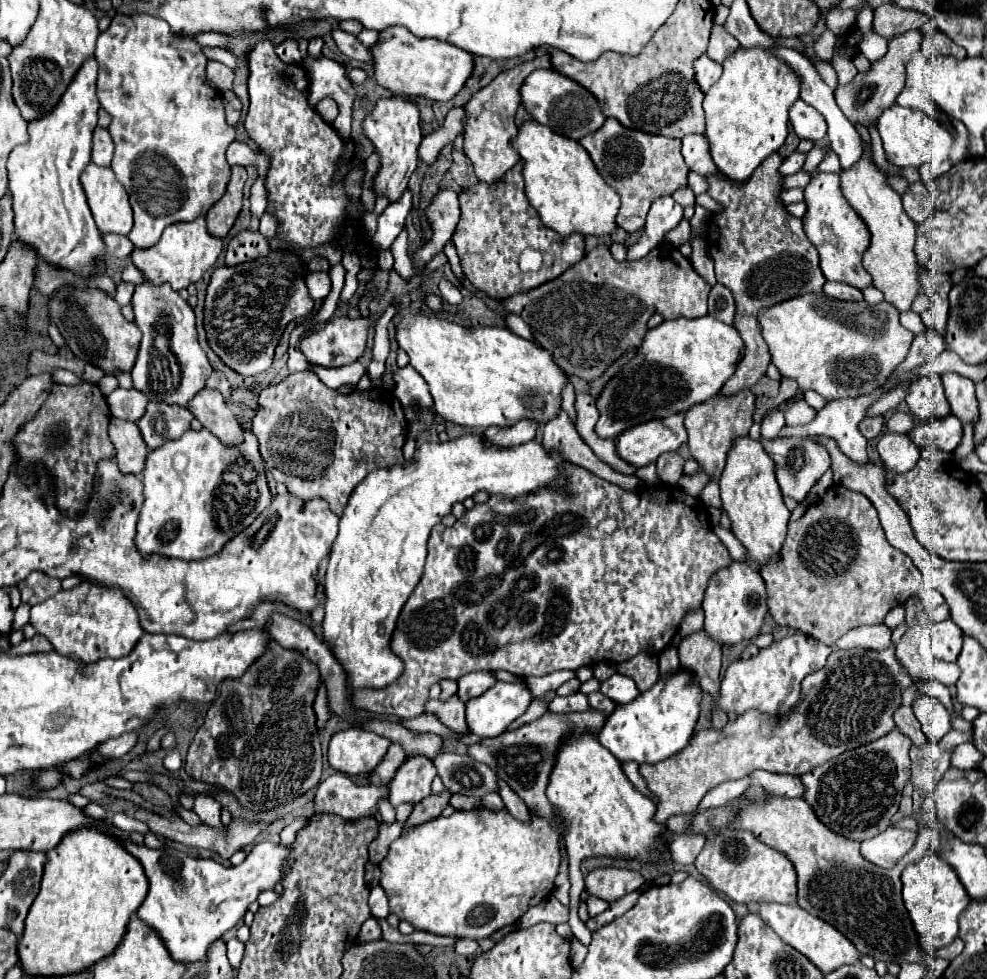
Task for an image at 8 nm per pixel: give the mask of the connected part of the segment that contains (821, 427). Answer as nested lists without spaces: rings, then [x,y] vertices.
[[[874,391],[872,395],[862,395],[862,397],[856,397],[856,399],[838,399],[838,401],[830,401],[824,409],[818,411],[816,419],[806,423],[806,427],[782,427],[778,437],[818,437],[818,435],[824,435],[824,437],[830,437],[838,443],[840,451],[852,459],[854,463],[868,463],[868,455],[866,455],[866,439],[862,437],[862,433],[858,431],[858,423],[864,419],[864,413],[866,409],[880,397],[882,393],[880,391]]]

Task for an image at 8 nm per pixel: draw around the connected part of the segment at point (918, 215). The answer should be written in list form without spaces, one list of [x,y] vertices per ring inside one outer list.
[[[916,181],[916,183],[910,183],[906,193],[902,195],[902,205],[904,205],[904,211],[908,213],[908,217],[914,219],[914,223],[924,223],[924,219],[928,219],[932,215],[934,199],[928,193],[928,189],[924,187],[924,183]]]

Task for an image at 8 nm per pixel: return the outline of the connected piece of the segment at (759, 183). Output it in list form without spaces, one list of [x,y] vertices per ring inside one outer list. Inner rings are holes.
[[[778,153],[770,155],[742,187],[732,185],[724,175],[720,175],[720,179],[708,177],[708,195],[724,209],[708,219],[706,245],[716,263],[718,283],[728,287],[736,299],[734,327],[744,341],[742,361],[738,363],[736,373],[722,387],[722,395],[734,395],[742,389],[750,389],[770,365],[770,353],[756,321],[758,311],[804,293],[820,293],[826,283],[818,267],[818,251],[808,237],[804,237],[802,221],[790,217],[778,199],[782,193],[782,177],[778,175],[780,165],[782,157]]]

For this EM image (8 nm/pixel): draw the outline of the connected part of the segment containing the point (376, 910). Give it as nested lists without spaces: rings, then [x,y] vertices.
[[[380,885],[372,887],[370,891],[370,899],[368,899],[368,905],[370,905],[370,911],[374,917],[382,917],[386,919],[390,915],[390,907],[388,907],[388,897],[384,893],[384,889]]]

